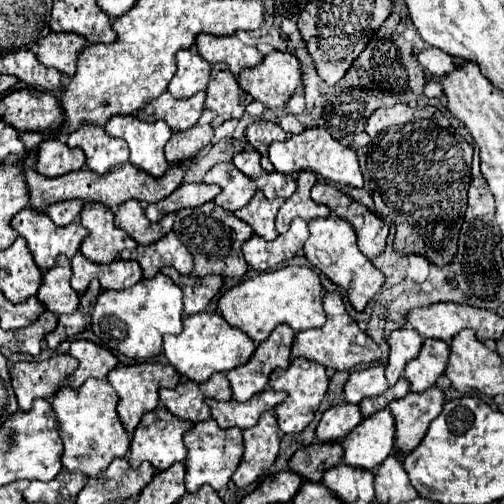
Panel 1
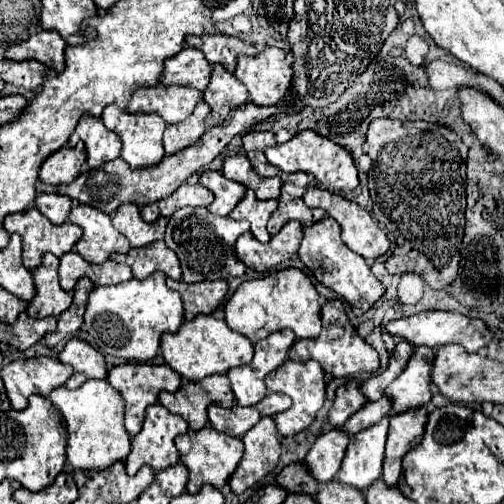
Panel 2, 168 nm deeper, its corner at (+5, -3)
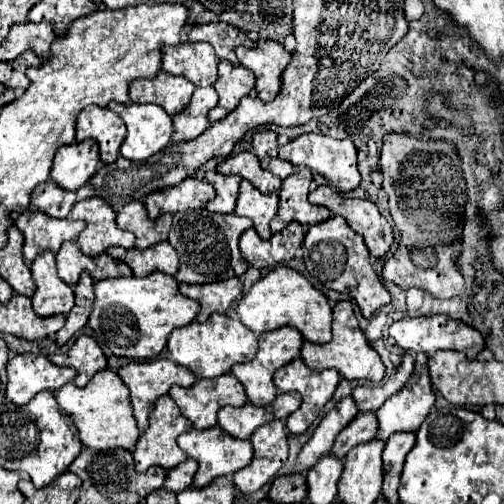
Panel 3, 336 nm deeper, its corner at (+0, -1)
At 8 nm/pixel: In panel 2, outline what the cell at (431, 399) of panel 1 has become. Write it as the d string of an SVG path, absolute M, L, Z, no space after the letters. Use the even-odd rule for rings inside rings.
M425 407L411 409L401 415L389 419L389 435L385 447L385 461L383 461L383 475L381 479L387 487L395 487L401 475L401 461L407 451L411 451L423 439L423 427L427 421Z

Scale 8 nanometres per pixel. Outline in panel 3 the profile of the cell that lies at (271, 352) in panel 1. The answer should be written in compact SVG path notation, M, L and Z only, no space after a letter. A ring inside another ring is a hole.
M276 329L274 333L264 333L262 337L258 337L258 353L250 363L244 365L234 365L232 367L232 375L238 377L238 381L244 385L248 401L254 405L266 405L270 401L274 401L274 397L278 395L276 385L272 383L272 375L278 367L290 363L294 357L300 355L300 347L302 347L304 339L302 333L298 333L298 329Z

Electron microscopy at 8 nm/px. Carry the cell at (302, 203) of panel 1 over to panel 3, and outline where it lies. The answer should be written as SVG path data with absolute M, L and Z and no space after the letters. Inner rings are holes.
M298 169L282 181L280 207L270 223L272 233L282 231L290 221L300 221L302 225L316 225L330 217L330 211L326 207L312 205L308 201L310 183L312 183L310 169Z

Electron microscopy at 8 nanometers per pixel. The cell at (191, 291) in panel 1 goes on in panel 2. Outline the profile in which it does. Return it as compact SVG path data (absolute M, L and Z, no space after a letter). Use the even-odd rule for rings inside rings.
M167 279L167 287L183 297L185 321L195 319L195 315L213 313L221 305L229 289L227 281L201 281L189 285L185 281L173 281L173 279Z

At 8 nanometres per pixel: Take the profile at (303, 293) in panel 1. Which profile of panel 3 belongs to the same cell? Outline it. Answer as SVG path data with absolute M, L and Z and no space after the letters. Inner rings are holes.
M276 267L268 275L264 275L260 281L252 285L252 289L240 299L236 313L240 321L254 333L262 335L274 329L280 329L284 325L296 327L306 341L312 343L328 343L332 339L332 309L328 305L326 295L312 287L308 279L304 279L296 269L292 267Z

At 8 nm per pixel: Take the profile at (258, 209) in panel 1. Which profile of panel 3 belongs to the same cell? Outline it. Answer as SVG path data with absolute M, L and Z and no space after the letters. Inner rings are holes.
M250 181L240 183L240 197L236 205L236 215L254 221L254 229L262 239L270 239L270 221L278 211L278 193L262 195Z

